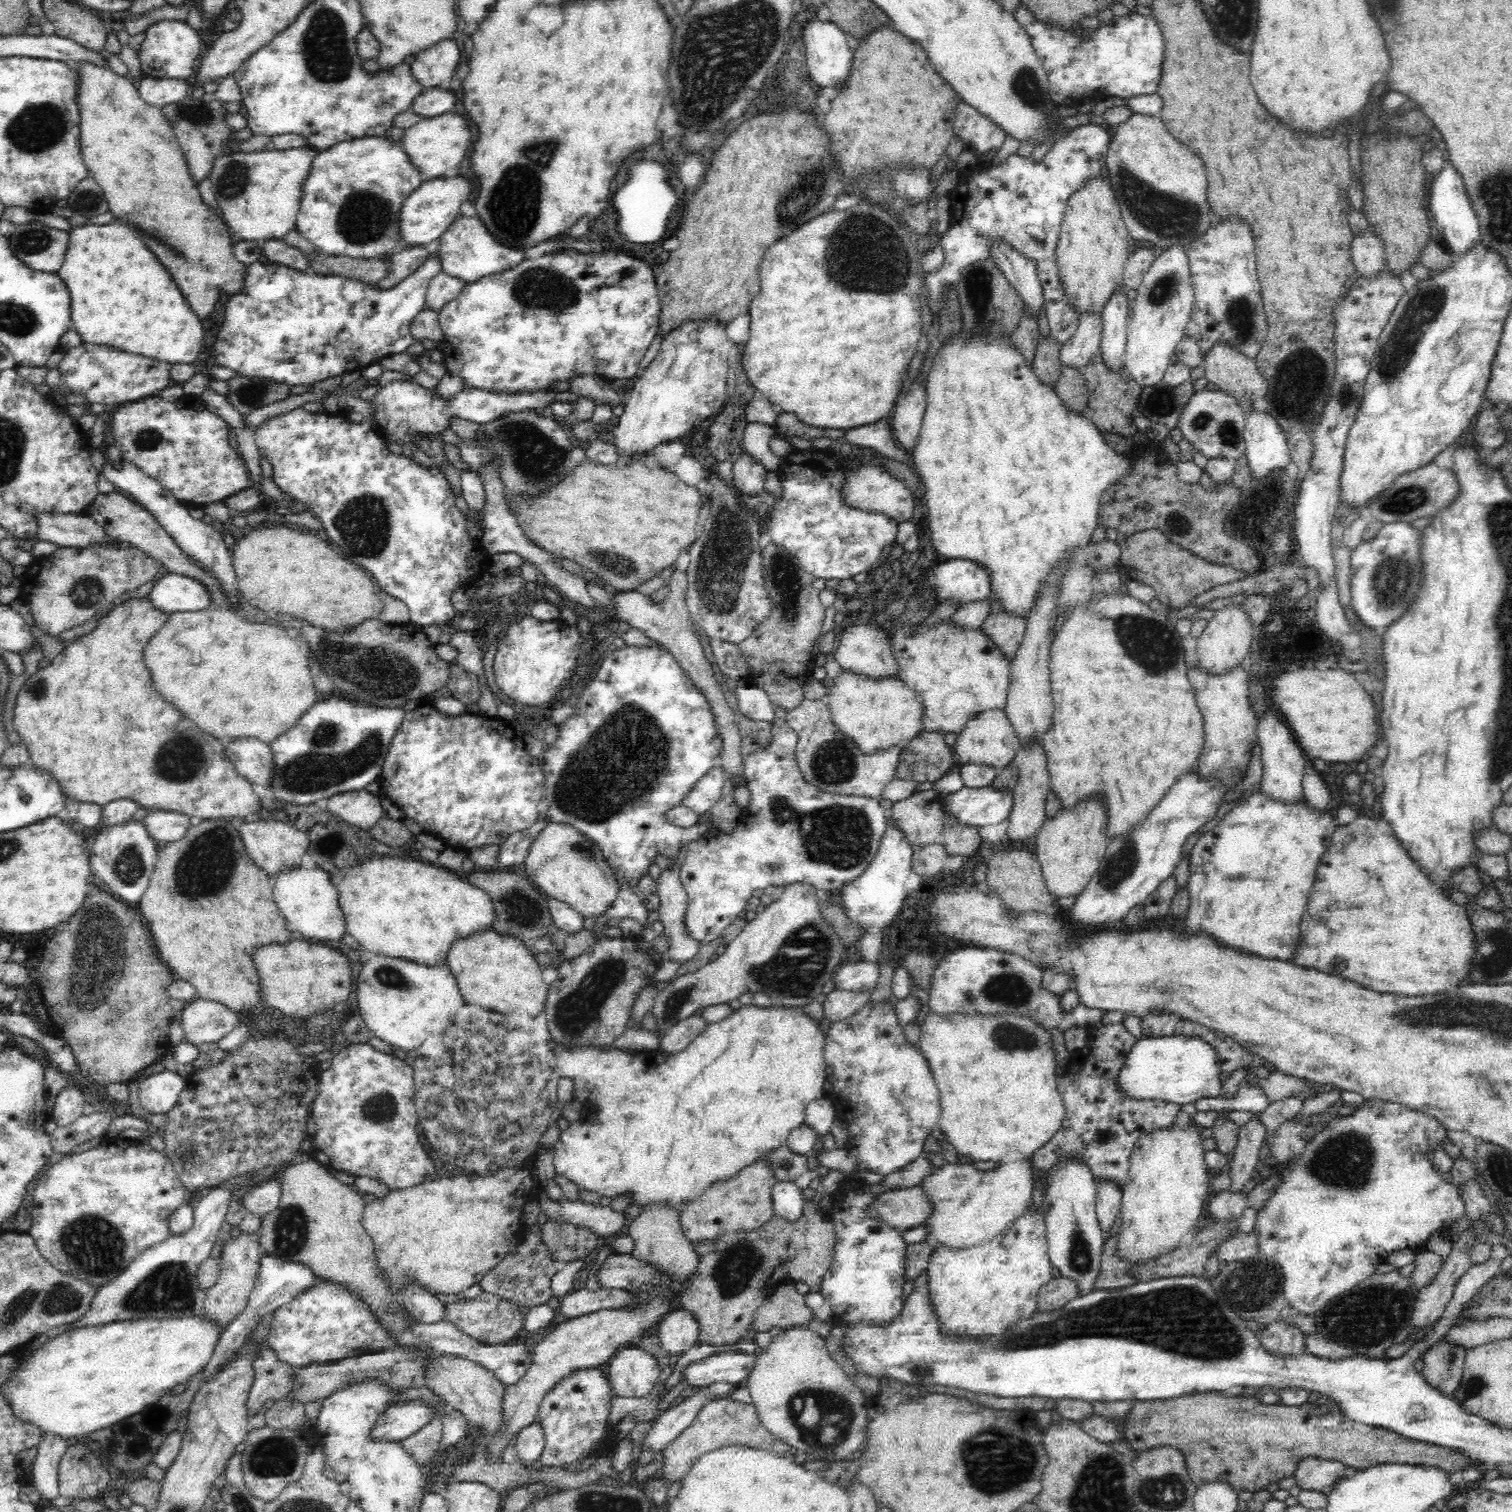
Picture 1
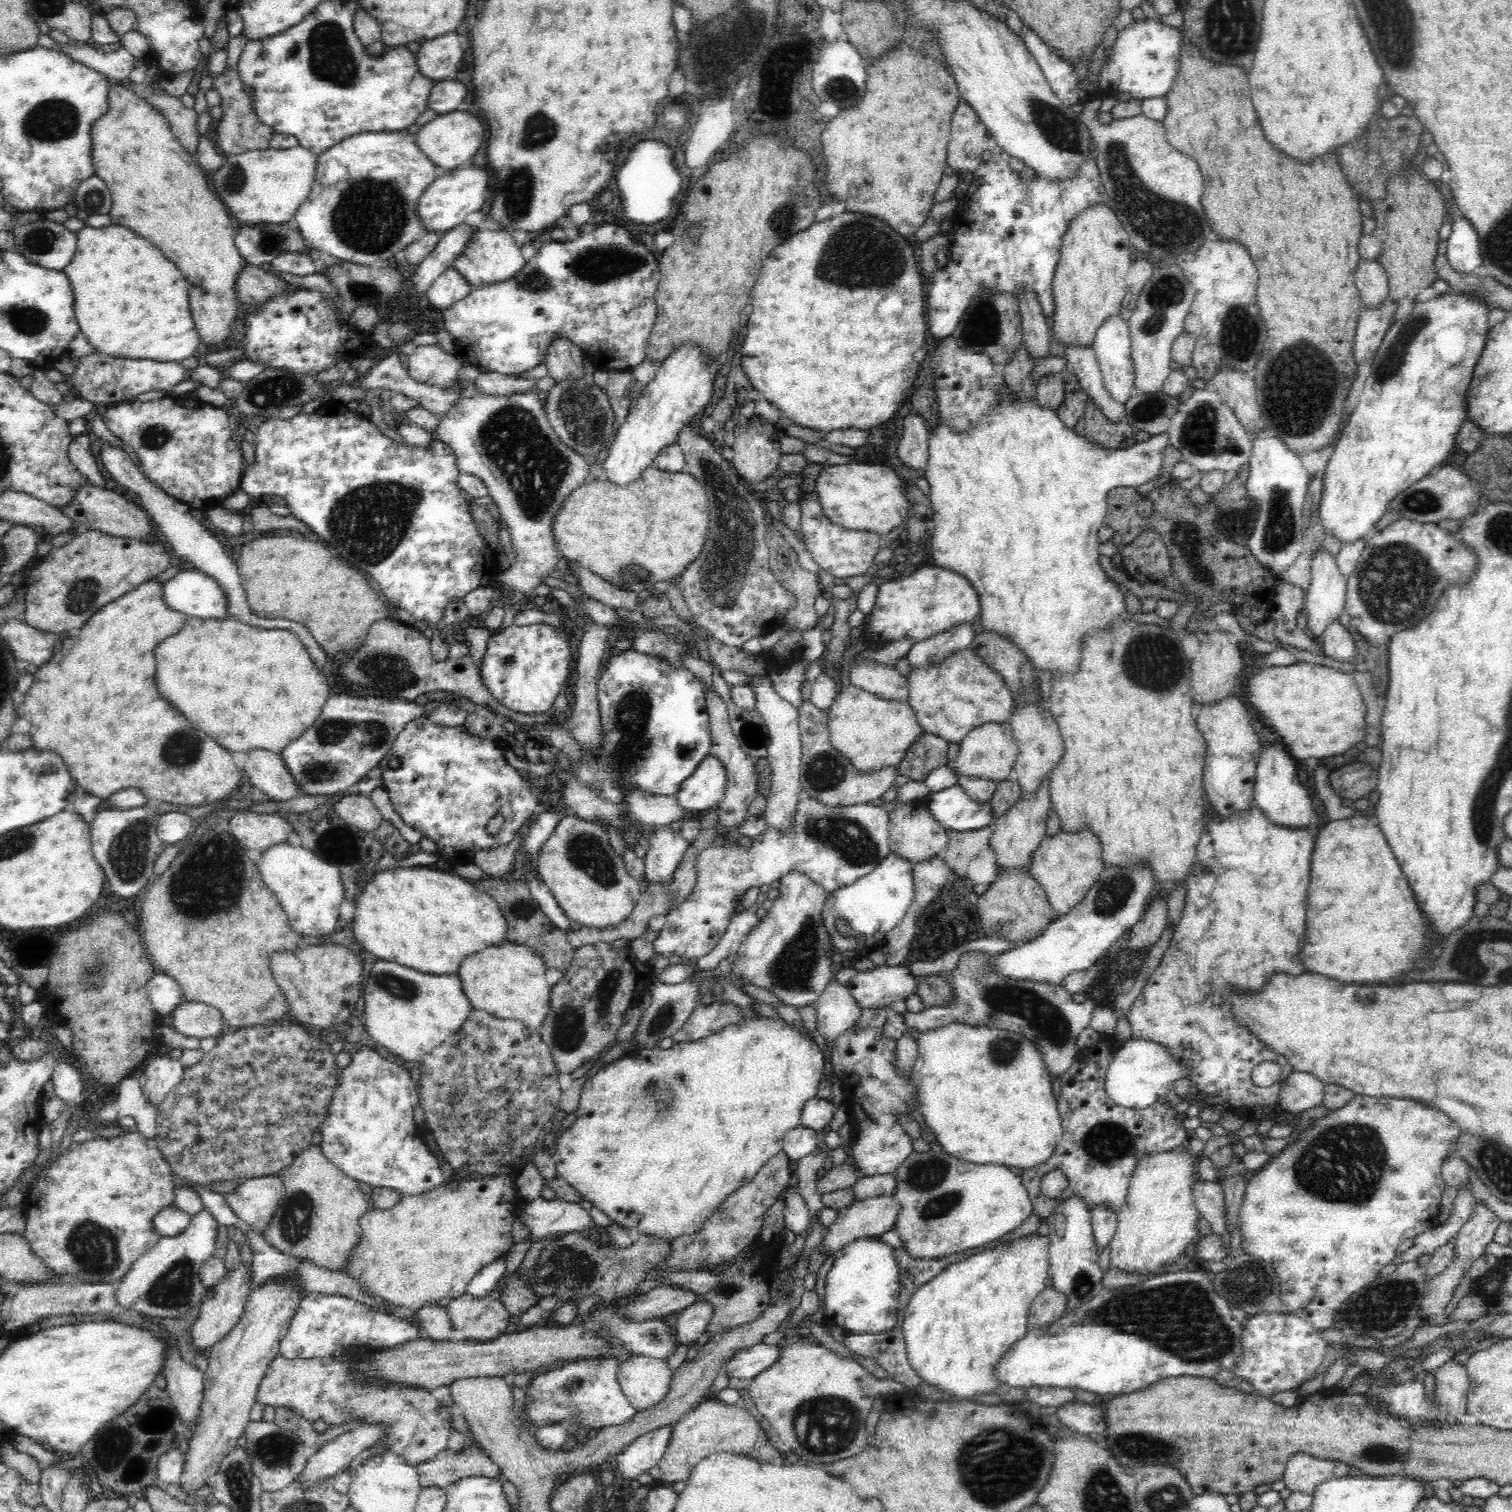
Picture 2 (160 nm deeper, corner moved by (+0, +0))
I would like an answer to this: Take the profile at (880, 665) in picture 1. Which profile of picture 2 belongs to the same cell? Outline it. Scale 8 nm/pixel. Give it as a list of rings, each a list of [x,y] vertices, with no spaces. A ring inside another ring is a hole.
[[[882,663],[862,666],[852,664],[850,680],[852,686],[879,696],[880,699],[909,704],[908,682],[894,667],[887,667]]]

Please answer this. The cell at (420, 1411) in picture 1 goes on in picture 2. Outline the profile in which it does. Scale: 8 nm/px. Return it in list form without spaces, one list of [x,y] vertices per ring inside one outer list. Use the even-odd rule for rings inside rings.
[[[374,1424],[360,1425],[337,1436],[319,1449],[307,1453],[304,1468],[294,1478],[294,1482],[309,1488],[324,1483],[326,1479],[333,1479],[344,1468],[349,1467],[352,1459],[358,1457],[360,1452],[384,1436],[384,1429]]]

